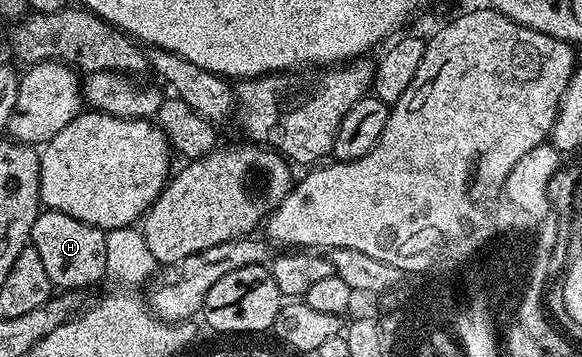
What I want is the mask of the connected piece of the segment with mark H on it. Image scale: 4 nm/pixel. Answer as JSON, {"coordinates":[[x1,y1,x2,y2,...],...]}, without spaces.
{"coordinates":[[45,209,39,213,38,219,34,221,30,242,41,257,41,263,45,266,45,273,49,276,52,286,63,291,79,291,81,287,87,287,99,281,102,282,106,278,105,234,104,230,97,228,95,225,73,219,72,216,65,215,64,212]]}

